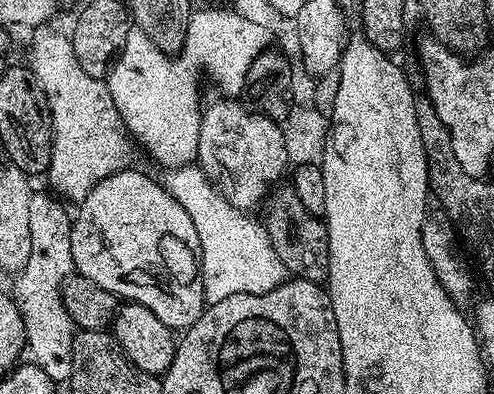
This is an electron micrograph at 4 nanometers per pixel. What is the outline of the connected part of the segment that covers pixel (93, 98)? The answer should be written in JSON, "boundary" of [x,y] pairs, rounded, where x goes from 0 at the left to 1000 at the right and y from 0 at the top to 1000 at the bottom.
{"boundary":[[[144,109],[132,112],[130,124],[69,127],[61,173],[93,241],[105,292],[105,391],[93,457],[123,503],[140,500],[148,515],[160,515],[206,454],[269,416],[269,360],[217,213],[158,170]]]}

